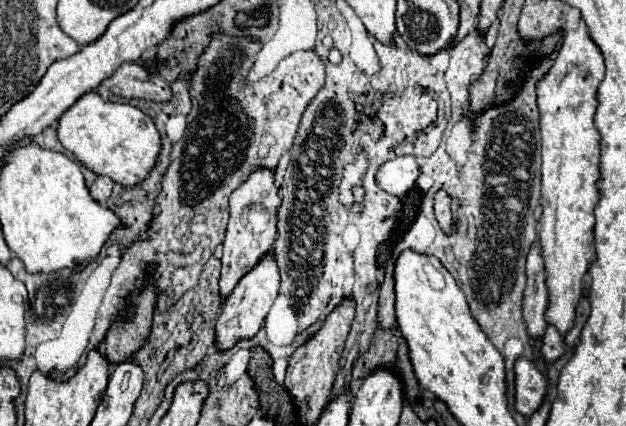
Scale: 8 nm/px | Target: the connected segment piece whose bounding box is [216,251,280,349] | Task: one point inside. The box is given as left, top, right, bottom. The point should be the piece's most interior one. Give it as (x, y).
(247, 306)

